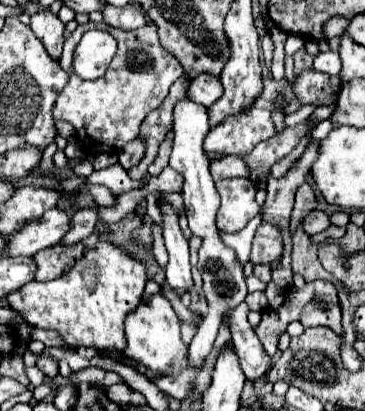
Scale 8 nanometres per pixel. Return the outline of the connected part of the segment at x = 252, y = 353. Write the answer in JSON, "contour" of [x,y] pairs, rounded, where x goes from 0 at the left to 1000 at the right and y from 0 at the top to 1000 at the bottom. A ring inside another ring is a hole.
{"contour":[[[666,735],[627,764],[627,803],[638,818],[644,856],[655,866],[655,886],[666,895],[666,910],[677,925],[704,925],[726,915],[748,886],[748,871],[721,856],[721,842],[710,822],[699,818],[699,803],[677,783],[682,745]]]}

